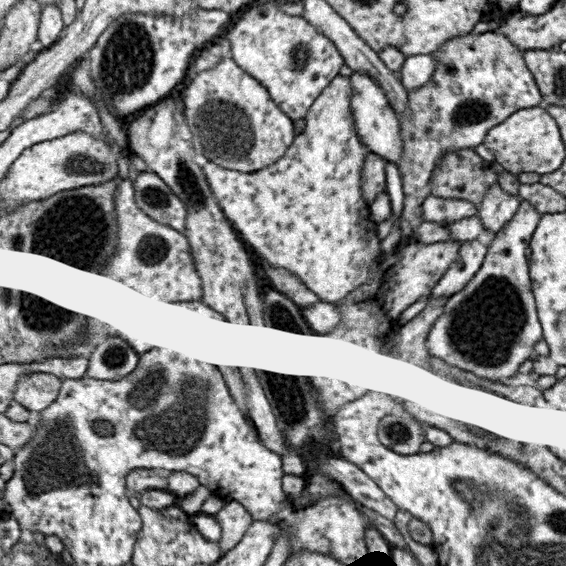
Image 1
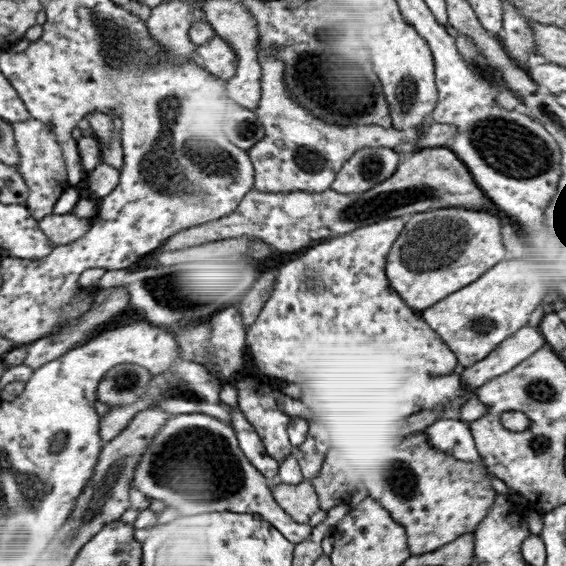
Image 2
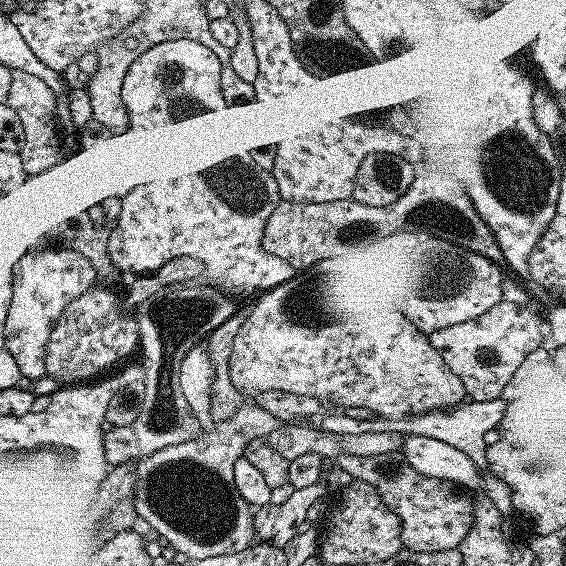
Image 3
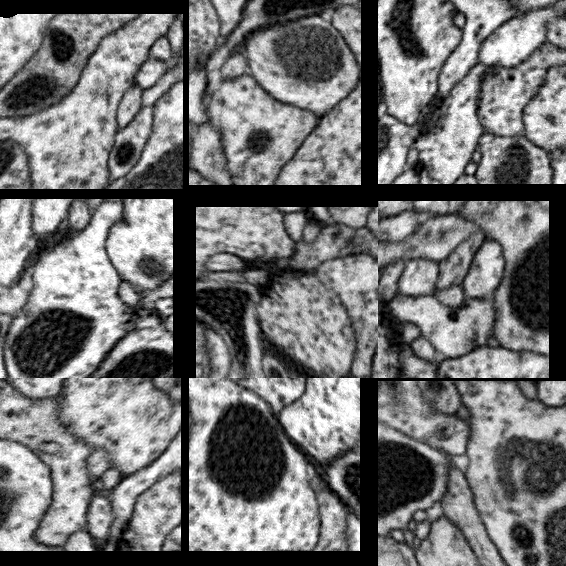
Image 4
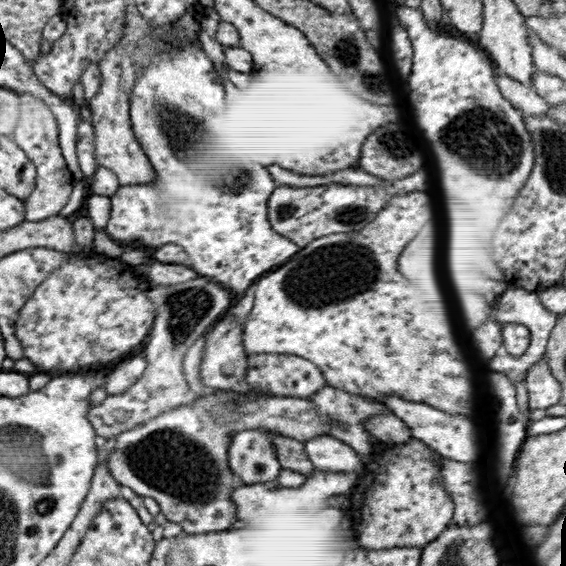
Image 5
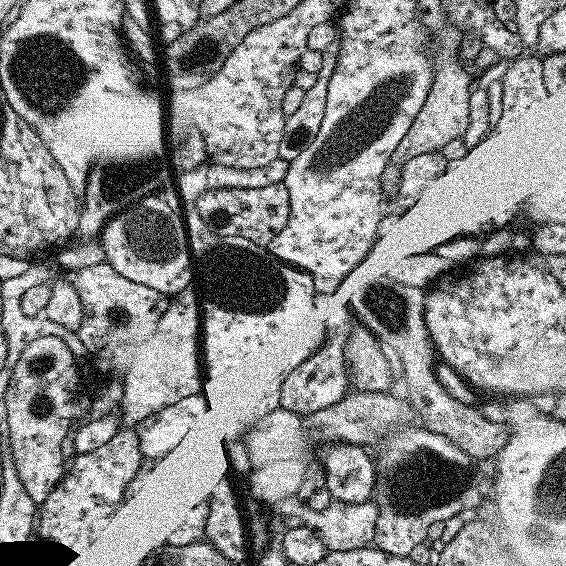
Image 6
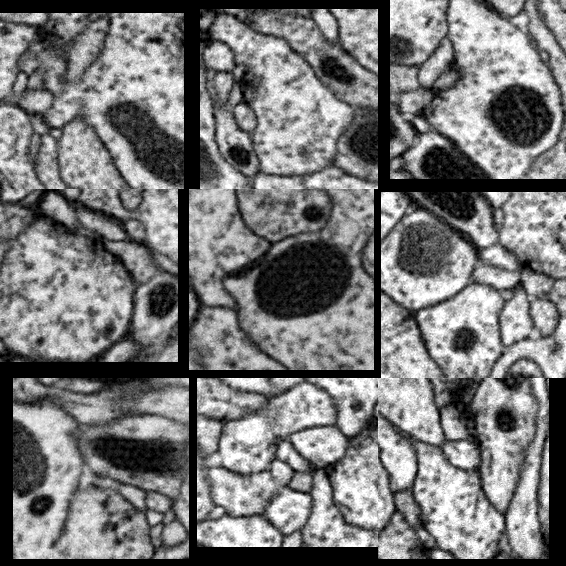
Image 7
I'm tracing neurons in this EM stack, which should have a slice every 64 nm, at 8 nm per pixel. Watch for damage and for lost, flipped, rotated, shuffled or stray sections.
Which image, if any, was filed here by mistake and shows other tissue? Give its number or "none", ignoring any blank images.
none

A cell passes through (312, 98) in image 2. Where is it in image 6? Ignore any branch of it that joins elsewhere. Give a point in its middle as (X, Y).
(197, 54)

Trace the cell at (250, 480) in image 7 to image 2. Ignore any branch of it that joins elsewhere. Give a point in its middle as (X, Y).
(301, 503)

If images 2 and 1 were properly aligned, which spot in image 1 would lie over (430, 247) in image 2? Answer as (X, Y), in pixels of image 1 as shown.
(230, 134)

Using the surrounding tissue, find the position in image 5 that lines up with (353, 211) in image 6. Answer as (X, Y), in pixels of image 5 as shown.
(201, 232)

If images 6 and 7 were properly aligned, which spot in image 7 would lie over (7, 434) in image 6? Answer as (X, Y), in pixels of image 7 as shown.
(538, 448)

